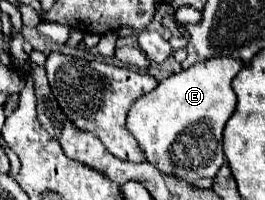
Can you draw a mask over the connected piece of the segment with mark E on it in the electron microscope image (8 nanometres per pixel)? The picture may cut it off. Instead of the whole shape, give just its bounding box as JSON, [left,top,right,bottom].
[127,58,243,184]

